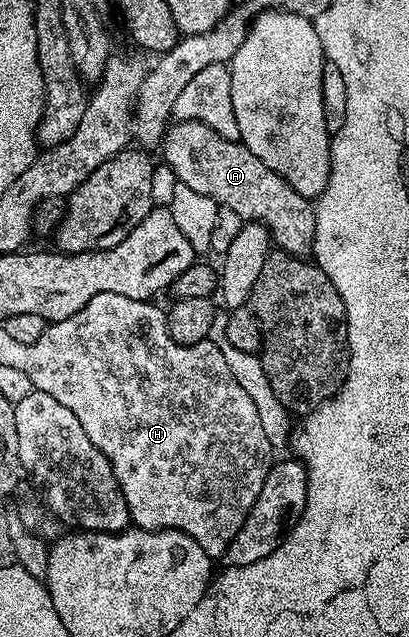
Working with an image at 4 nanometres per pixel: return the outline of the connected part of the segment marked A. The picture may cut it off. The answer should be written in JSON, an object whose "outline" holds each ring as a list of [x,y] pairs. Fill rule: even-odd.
{"outline":[[[176,120],[164,134],[163,163],[171,166],[177,181],[204,194],[216,205],[234,210],[245,222],[268,227],[273,245],[292,256],[307,257],[316,241],[316,209],[288,180],[283,180],[262,158],[254,158],[245,144],[222,138],[197,120]]]}

